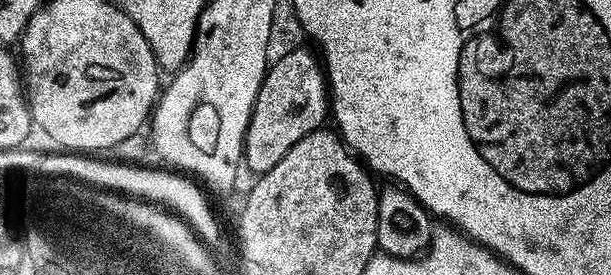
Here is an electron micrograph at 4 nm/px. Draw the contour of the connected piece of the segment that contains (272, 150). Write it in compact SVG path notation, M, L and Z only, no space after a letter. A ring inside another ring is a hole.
M304 47L288 51L280 60L269 66L264 84L258 89L248 132L244 134L242 163L245 168L256 171L257 176L266 174L302 137L325 126L324 118L330 115L330 92L325 68Z

